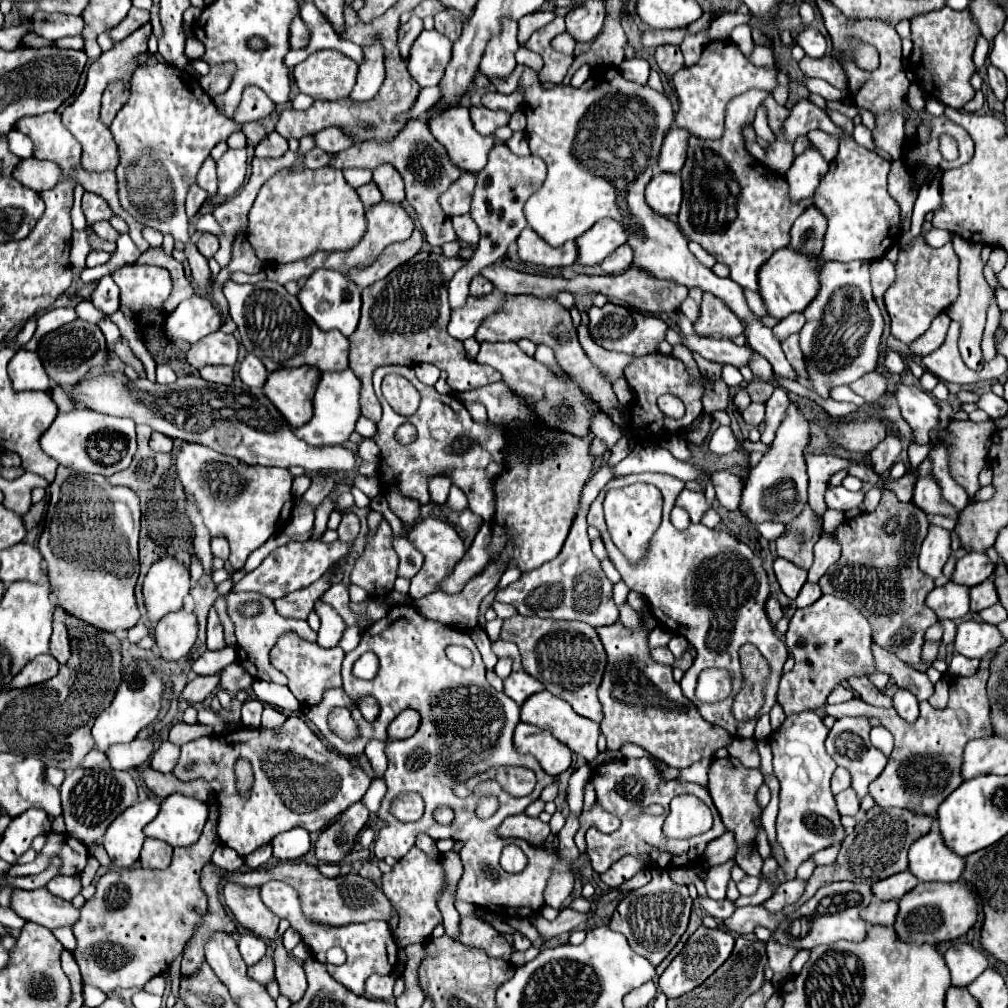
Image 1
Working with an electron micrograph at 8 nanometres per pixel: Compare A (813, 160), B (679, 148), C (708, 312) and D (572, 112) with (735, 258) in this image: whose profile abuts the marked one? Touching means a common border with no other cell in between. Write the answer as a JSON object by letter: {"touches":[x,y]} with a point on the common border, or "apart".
{"A":{"touches":[788,195]},"B":{"touches":[686,154]},"C":"apart","D":{"touches":[682,231]}}

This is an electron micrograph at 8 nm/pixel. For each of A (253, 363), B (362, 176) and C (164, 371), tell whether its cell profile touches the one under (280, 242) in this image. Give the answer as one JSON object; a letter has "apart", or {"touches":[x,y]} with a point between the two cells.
{"A":"apart","B":{"touches":[346,181]},"C":"apart"}

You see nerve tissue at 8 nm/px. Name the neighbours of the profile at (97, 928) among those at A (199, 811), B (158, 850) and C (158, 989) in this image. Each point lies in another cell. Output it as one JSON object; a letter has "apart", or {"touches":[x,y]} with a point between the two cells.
{"A":{"touches":[196,841]},"B":{"touches":[159,869]},"C":{"touches":[156,976]}}

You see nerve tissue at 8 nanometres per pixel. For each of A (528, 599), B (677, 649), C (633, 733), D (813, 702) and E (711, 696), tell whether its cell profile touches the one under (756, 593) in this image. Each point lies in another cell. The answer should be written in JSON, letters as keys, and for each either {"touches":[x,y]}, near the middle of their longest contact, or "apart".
{"A":{"touches":[594,499]},"B":{"touches":[682,636]},"C":{"touches":[700,713]},"D":{"touches":[777,688]},"E":{"touches":[714,668]}}

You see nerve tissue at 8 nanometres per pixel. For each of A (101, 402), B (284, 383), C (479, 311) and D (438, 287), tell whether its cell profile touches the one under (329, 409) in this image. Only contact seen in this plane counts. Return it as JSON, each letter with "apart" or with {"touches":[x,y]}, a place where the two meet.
{"A":{"touches":[311,444]},"B":{"touches":[312,404]},"C":"apart","D":{"touches":[360,388]}}

